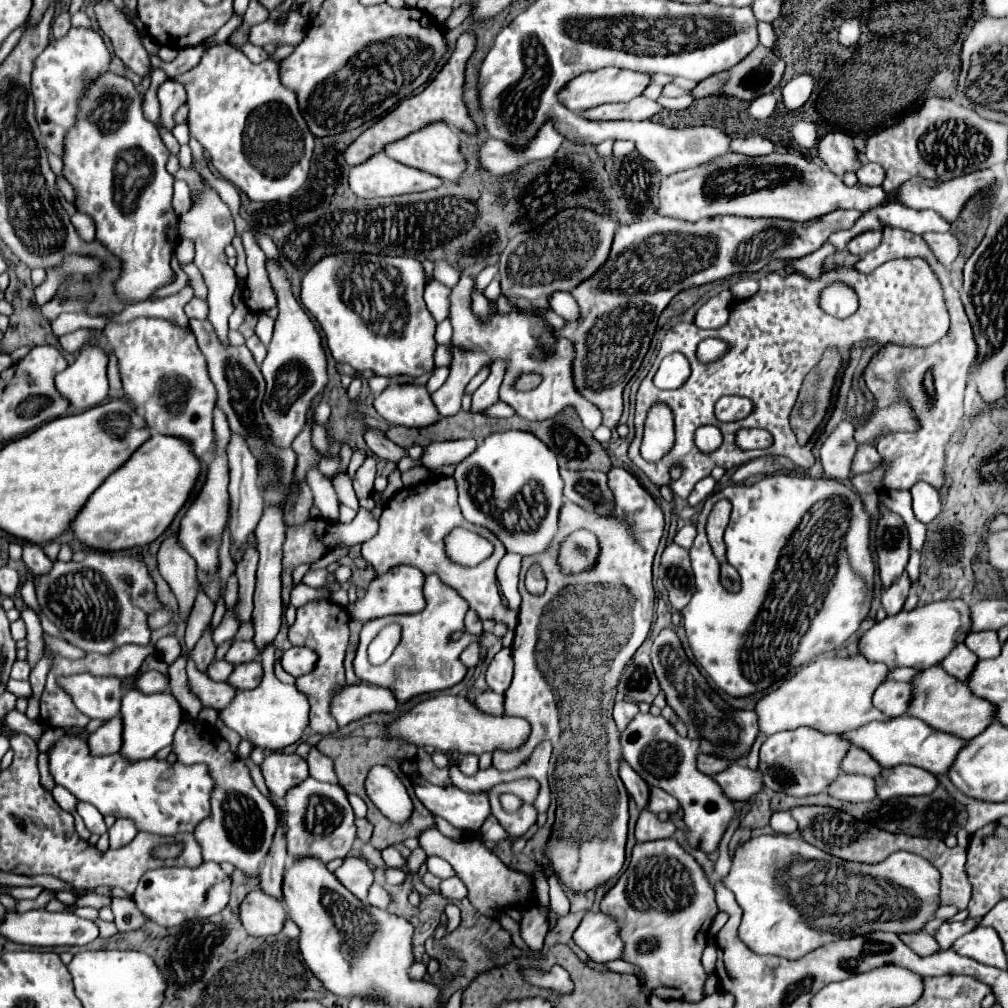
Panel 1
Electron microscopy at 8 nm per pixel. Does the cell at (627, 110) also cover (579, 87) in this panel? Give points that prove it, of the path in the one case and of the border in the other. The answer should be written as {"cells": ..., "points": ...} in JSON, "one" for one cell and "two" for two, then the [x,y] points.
{"cells":"two","points":[[581,114],[582,112],[589,110],[590,108],[595,108],[596,106],[601,106],[602,104],[627,102],[643,95]]}

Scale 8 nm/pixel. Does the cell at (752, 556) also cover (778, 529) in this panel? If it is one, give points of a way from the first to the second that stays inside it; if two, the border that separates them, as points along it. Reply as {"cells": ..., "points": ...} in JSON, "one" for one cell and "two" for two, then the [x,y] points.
{"cells":"one","points":[[763,544]]}

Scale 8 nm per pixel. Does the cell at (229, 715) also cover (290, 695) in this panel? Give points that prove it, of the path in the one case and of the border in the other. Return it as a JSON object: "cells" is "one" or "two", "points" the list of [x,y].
{"cells":"one","points":[[288,702]]}

